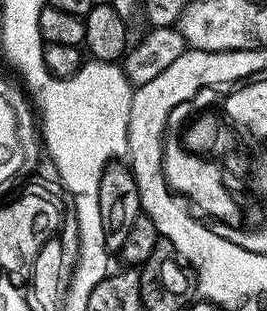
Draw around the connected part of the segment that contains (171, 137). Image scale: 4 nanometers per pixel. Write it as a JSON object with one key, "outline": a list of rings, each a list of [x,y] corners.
{"outline":[[[204,86],[192,93],[190,101],[182,99],[176,107],[166,112],[162,129],[168,135],[166,137],[168,147],[160,155],[160,167],[166,169],[166,175],[164,175],[166,192],[171,195],[171,198],[178,198],[188,205],[198,205],[198,211],[196,207],[196,217],[204,223],[207,231],[216,234],[216,227],[224,227],[224,219],[226,219],[228,229],[240,233],[240,221],[238,219],[244,219],[244,200],[248,197],[236,197],[236,193],[230,191],[232,189],[232,179],[220,177],[217,162],[210,161],[210,163],[206,163],[208,161],[208,151],[192,149],[188,145],[188,135],[178,131],[178,127],[180,127],[182,119],[188,115],[188,111],[198,109],[200,105],[210,103],[214,99],[216,99],[216,95]]]}

